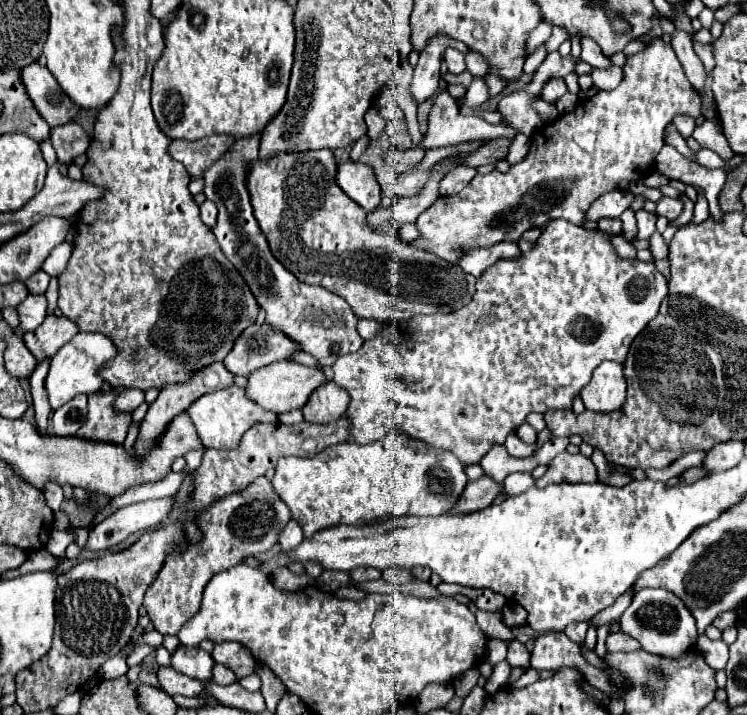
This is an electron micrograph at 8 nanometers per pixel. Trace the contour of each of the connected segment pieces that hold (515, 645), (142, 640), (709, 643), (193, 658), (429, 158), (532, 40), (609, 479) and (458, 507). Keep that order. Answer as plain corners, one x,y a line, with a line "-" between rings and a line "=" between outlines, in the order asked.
513,640
513,642
509,644
507,662
509,662
513,668
529,668
529,652
527,652
525,644
=
151,630
147,634
141,634
139,638
135,638
135,648
143,646
143,644
149,644
149,646
161,646
163,644
163,634
159,634
157,630
=
699,636
697,650
705,656
707,664
715,670
723,670
729,658
729,648
723,640
709,640
707,636
=
179,646
177,652
171,656
171,666
193,678
199,682
209,682
213,676
213,666
215,660
211,658
211,654
207,654
201,648
187,648
187,646
=
453,145
453,146
447,146
445,148
436,148
427,150
422,162
416,167
414,167
414,169
422,171
428,170
431,167
433,167
436,163
440,162
443,158
451,155
456,148
457,146
=
541,22
537,28
533,28
533,32
529,34
529,44
525,44
525,46
527,46
525,56
533,54
539,46
543,46
543,44
547,42
547,38
549,38
549,36
551,36
551,24
=
595,450
593,456
591,456
591,460
593,460
595,468
597,468
597,478
599,478
599,482
603,482
603,484
621,487
625,486
625,484
629,484
629,482
633,480
629,475
613,471
609,462
605,460
605,456
603,456
601,450
=
481,476
479,480
473,480
465,486
461,498
457,500
457,504
451,508
453,514
469,514
469,512
477,512
481,508
487,508
493,504
493,500
497,496
505,496
505,488
501,482
491,480
489,476

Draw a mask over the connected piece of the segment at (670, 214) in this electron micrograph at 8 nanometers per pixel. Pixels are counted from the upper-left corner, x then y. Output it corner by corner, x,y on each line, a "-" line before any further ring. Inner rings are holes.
663,196
663,198
657,202
657,214
659,214
659,216
665,216
669,222
677,220
681,212
683,212
683,202
681,202
681,200
673,200
673,198

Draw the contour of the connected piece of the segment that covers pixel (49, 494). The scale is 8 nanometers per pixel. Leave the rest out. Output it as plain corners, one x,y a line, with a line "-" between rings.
51,480
51,482
47,482
47,484
43,486
43,494
45,494
47,504
51,506
51,510
57,512
57,510
59,510
59,504
63,502
63,490
61,490
61,486

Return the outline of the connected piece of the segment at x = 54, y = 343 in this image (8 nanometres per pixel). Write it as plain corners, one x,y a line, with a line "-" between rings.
47,316
35,332
31,330
31,332
23,334
23,342
37,360
45,360
45,358
53,358
53,354
65,342
69,342
77,332
79,330
73,326
73,322
69,318

